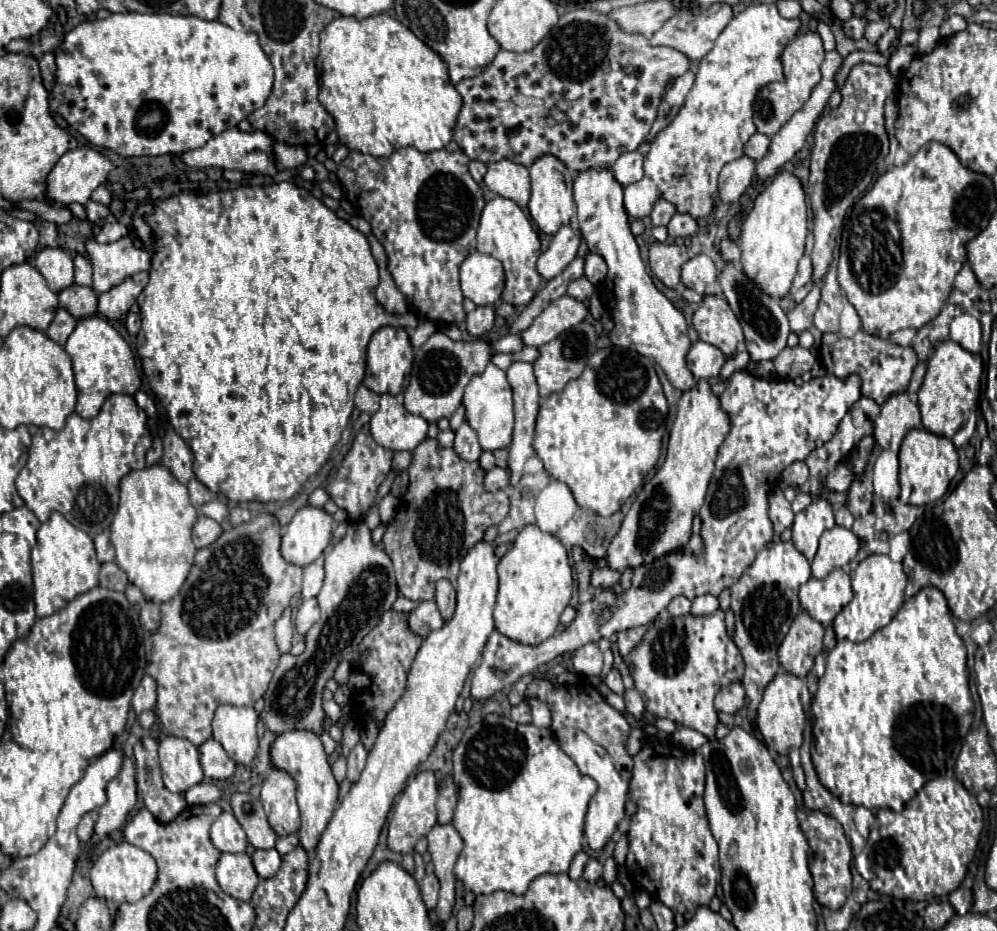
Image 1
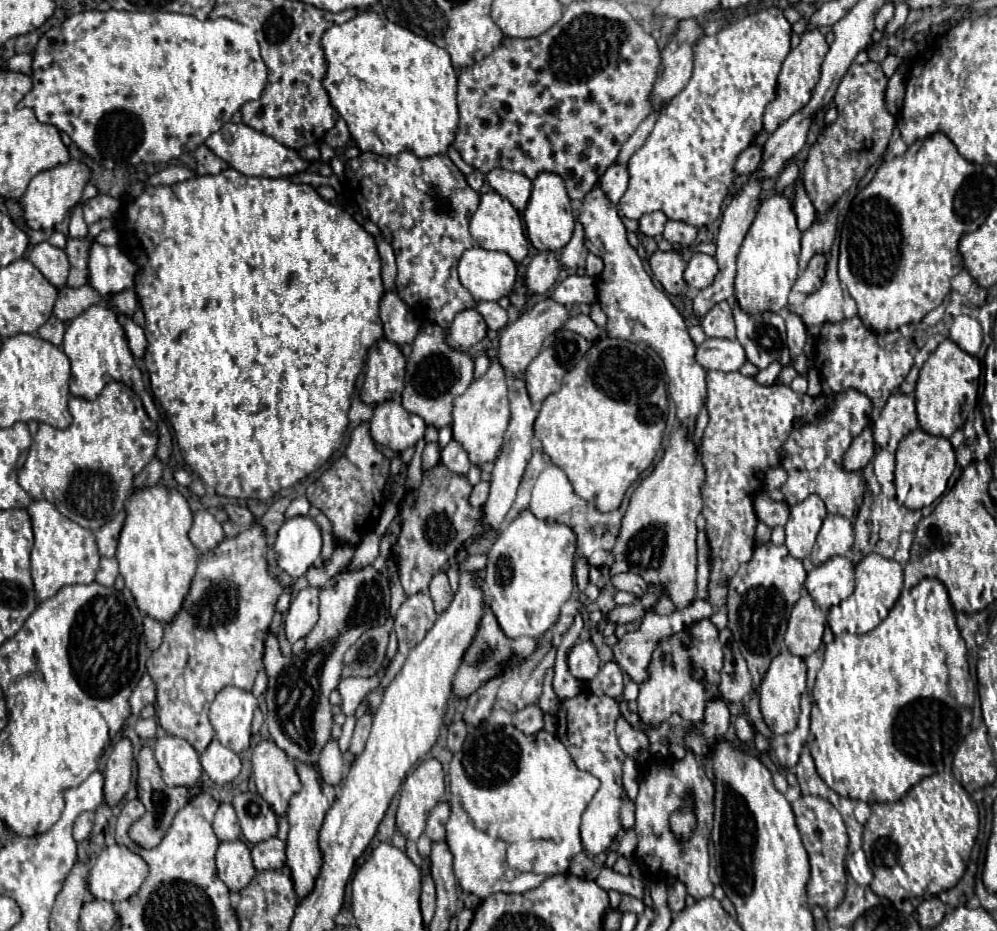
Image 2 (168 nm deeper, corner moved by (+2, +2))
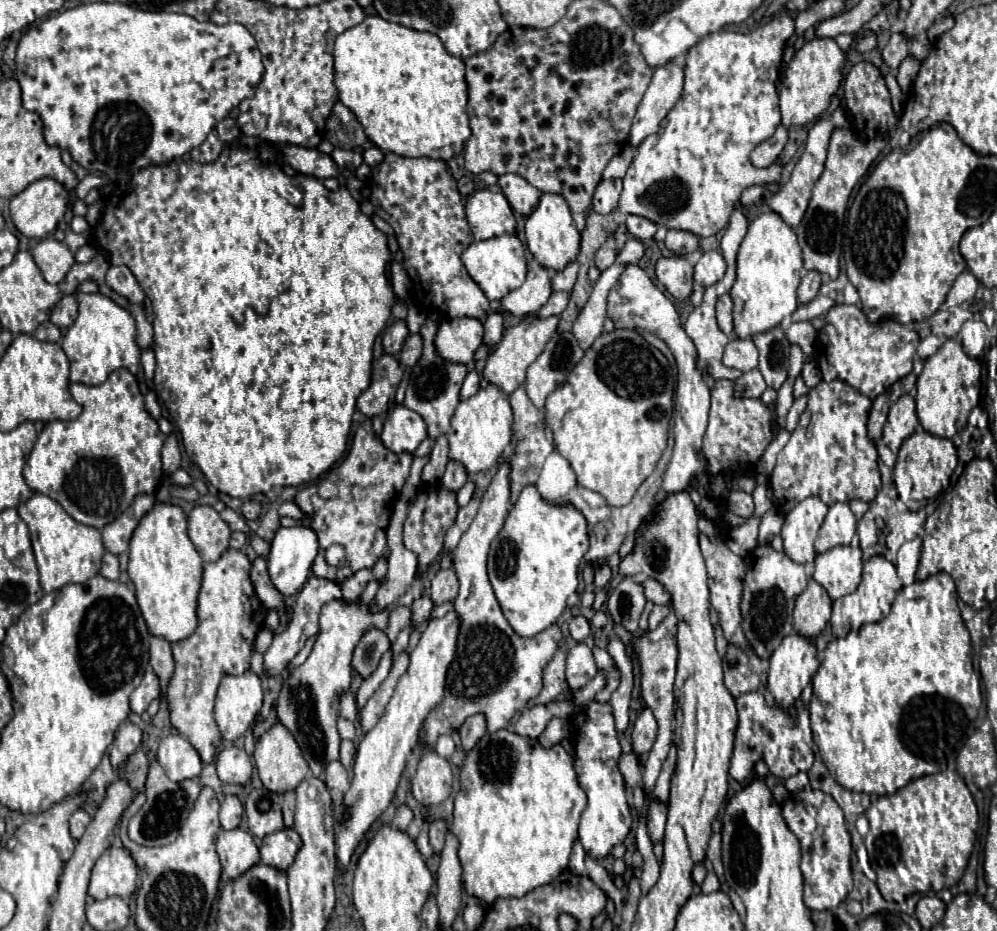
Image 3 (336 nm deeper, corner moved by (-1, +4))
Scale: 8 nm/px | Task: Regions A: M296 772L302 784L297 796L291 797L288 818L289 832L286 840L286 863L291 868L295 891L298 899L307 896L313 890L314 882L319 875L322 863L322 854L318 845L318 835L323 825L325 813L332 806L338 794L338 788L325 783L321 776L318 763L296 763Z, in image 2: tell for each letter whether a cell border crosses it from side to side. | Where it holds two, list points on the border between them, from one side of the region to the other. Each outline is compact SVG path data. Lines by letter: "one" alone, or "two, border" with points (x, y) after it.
A: one

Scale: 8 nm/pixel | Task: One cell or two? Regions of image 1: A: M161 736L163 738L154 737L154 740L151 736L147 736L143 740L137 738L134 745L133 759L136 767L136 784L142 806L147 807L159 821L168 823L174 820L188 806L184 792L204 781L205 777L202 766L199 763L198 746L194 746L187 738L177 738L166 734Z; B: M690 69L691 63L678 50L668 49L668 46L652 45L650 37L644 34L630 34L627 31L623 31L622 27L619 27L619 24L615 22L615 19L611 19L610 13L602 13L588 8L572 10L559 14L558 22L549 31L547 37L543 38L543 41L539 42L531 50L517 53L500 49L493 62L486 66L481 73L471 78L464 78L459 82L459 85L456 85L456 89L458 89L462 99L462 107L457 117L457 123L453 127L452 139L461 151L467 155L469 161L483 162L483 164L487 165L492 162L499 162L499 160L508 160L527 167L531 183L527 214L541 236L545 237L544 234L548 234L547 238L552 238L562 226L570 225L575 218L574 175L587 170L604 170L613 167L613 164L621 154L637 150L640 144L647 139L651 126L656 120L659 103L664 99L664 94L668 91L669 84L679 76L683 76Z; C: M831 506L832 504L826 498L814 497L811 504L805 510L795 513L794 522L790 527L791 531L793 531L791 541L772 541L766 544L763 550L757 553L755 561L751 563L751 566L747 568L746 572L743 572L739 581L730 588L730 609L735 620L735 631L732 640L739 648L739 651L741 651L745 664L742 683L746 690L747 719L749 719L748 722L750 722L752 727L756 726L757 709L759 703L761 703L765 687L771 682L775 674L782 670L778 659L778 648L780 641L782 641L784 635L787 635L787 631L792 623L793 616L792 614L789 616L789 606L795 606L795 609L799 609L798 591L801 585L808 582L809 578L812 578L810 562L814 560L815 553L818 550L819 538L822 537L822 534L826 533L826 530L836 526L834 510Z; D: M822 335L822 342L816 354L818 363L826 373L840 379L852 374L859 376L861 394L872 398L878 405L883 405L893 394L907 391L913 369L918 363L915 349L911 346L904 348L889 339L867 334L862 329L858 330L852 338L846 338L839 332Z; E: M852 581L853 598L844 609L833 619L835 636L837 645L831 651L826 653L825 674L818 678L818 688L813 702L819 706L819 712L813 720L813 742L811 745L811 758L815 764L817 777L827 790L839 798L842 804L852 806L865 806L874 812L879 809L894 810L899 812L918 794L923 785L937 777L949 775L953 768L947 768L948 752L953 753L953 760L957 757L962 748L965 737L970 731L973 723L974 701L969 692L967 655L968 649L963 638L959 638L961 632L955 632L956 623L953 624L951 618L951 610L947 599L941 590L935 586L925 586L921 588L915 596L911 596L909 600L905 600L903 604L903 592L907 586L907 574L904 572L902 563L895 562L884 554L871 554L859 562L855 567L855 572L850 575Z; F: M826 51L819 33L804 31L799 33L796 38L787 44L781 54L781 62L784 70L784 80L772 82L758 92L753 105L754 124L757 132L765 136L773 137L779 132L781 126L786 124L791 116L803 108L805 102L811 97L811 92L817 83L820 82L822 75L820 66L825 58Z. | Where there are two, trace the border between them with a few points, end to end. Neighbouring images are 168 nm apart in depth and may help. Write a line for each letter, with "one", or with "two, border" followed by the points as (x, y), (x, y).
A: two, border (157, 738), (157, 757), (161, 770), (161, 779), (171, 791), (183, 795)
B: two, border (527, 168), (537, 158), (550, 154), (556, 157), (574, 174)
C: two, border (792, 540), (794, 547), (809, 563)
D: one
E: two, border (902, 603), (885, 625), (863, 641), (855, 642), (848, 639), (839, 639), (837, 641)
F: one

